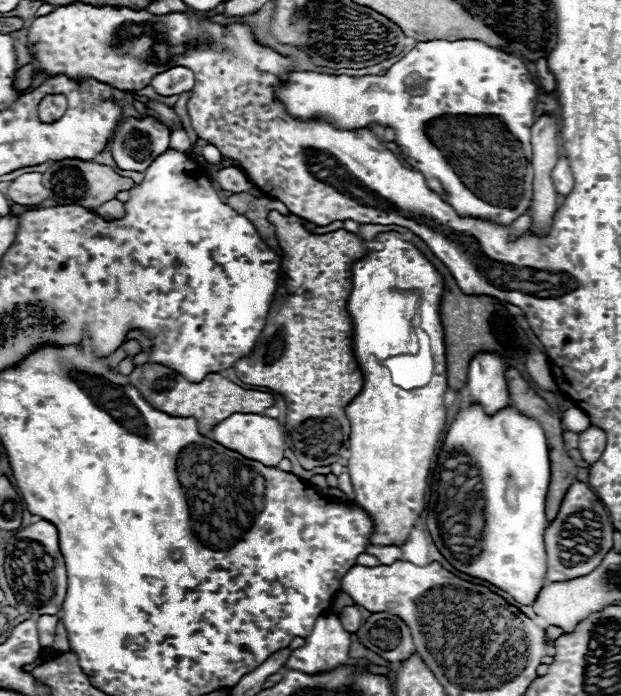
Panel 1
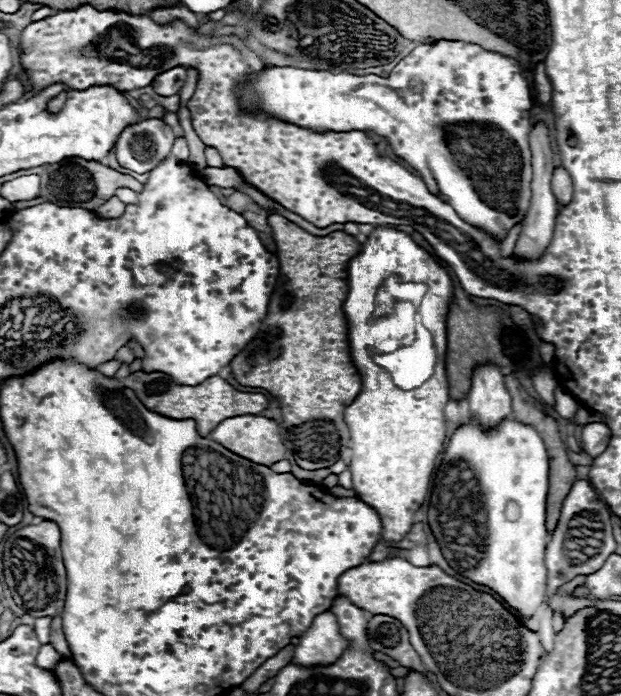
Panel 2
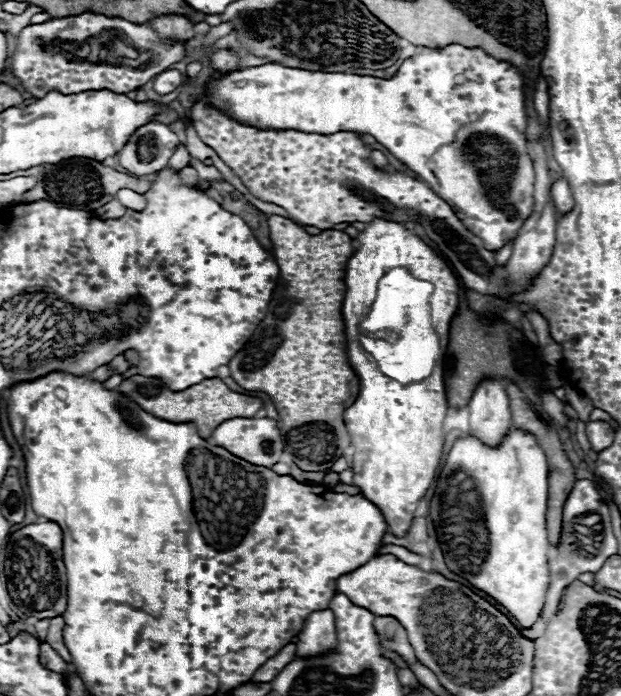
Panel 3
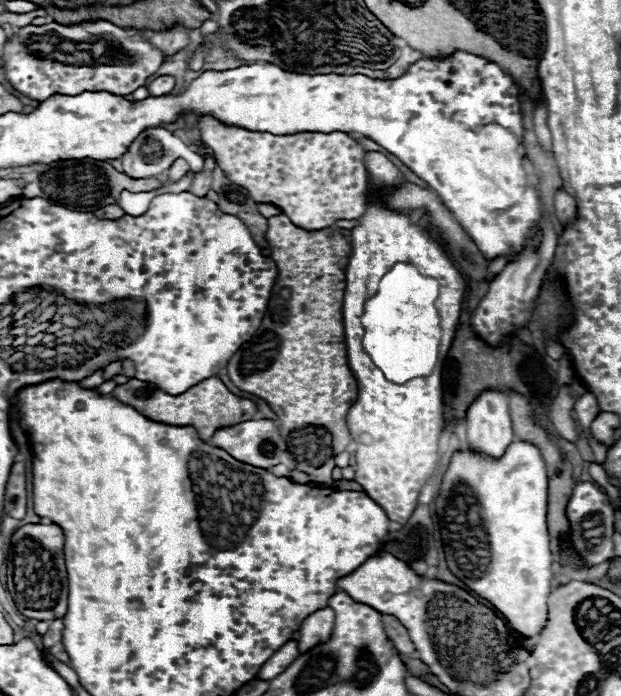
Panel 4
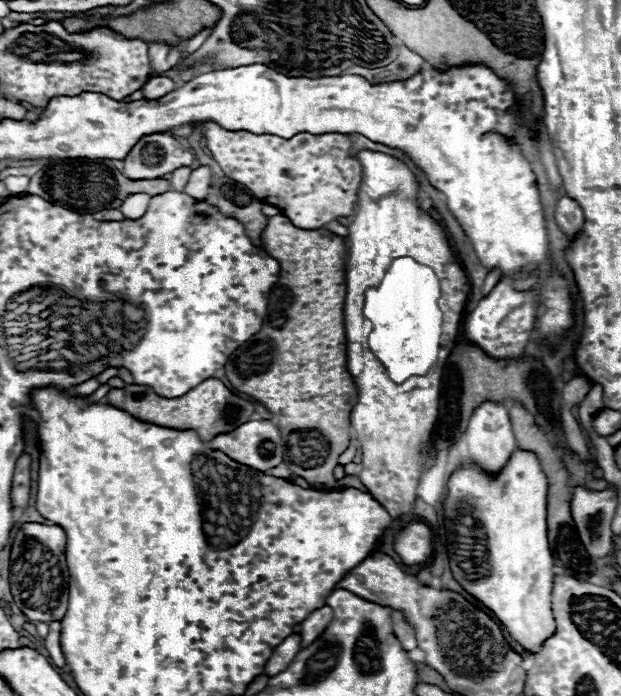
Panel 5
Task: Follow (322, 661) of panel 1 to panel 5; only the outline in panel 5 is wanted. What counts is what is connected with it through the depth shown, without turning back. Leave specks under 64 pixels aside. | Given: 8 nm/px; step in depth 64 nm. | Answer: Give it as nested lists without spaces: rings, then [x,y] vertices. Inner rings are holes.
[[[322,606],[322,608],[316,608],[314,612],[310,612],[308,618],[300,624],[302,646],[312,644],[324,632],[324,626],[328,626],[330,620],[332,620],[332,608],[330,606]]]

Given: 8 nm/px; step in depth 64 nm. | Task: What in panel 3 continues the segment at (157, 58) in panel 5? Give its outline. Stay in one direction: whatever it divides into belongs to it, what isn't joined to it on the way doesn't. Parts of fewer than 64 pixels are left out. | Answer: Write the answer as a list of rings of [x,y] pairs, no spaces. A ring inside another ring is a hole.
[[[160,16],[152,22],[152,28],[160,38],[172,38],[176,42],[186,42],[194,36],[194,24],[184,16]]]

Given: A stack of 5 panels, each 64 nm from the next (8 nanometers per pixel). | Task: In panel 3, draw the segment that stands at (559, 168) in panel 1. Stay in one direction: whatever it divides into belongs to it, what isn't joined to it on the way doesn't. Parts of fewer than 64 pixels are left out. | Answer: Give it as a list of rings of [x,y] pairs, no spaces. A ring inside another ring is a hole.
[[[560,178],[552,184],[552,200],[554,200],[554,208],[560,216],[572,210],[574,198],[572,198],[572,190],[564,178]]]

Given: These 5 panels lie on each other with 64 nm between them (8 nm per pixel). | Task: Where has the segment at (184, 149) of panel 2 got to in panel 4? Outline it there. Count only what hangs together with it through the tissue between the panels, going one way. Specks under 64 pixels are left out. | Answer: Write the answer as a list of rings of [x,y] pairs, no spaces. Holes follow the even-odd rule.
[[[180,158],[180,160],[176,160],[174,164],[172,164],[172,168],[168,170],[168,178],[170,178],[170,182],[178,182],[180,178],[184,178],[186,174],[188,174],[188,164]]]

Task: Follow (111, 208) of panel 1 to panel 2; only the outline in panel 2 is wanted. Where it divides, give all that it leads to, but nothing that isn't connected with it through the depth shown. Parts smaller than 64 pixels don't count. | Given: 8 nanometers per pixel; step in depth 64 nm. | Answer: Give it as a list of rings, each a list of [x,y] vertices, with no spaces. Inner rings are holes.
[[[114,196],[108,202],[104,202],[104,206],[98,206],[94,212],[100,218],[120,218],[124,214],[124,204]]]

